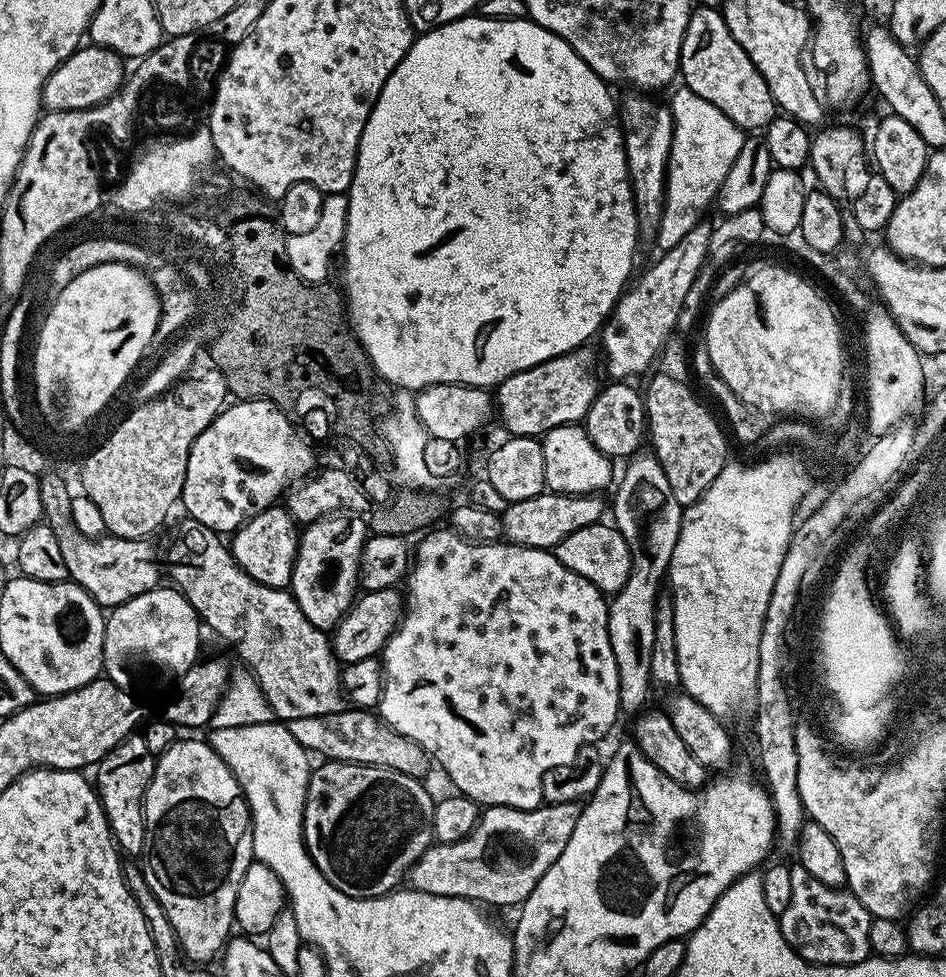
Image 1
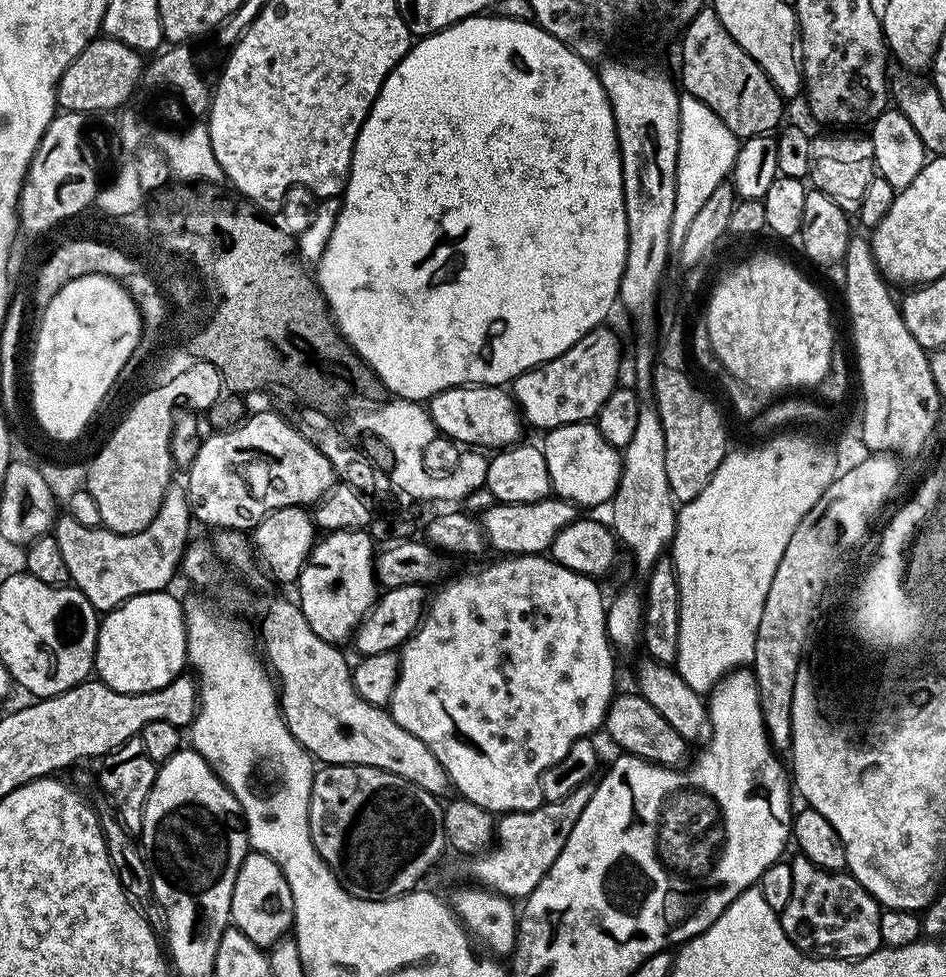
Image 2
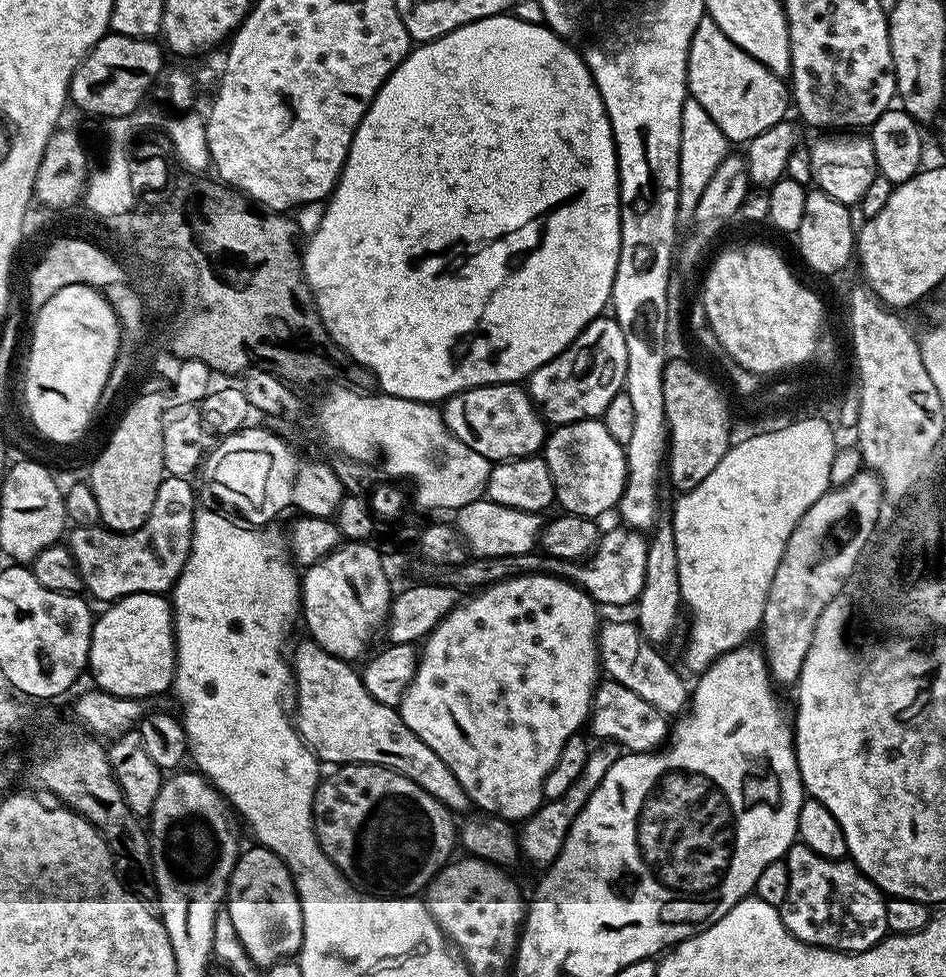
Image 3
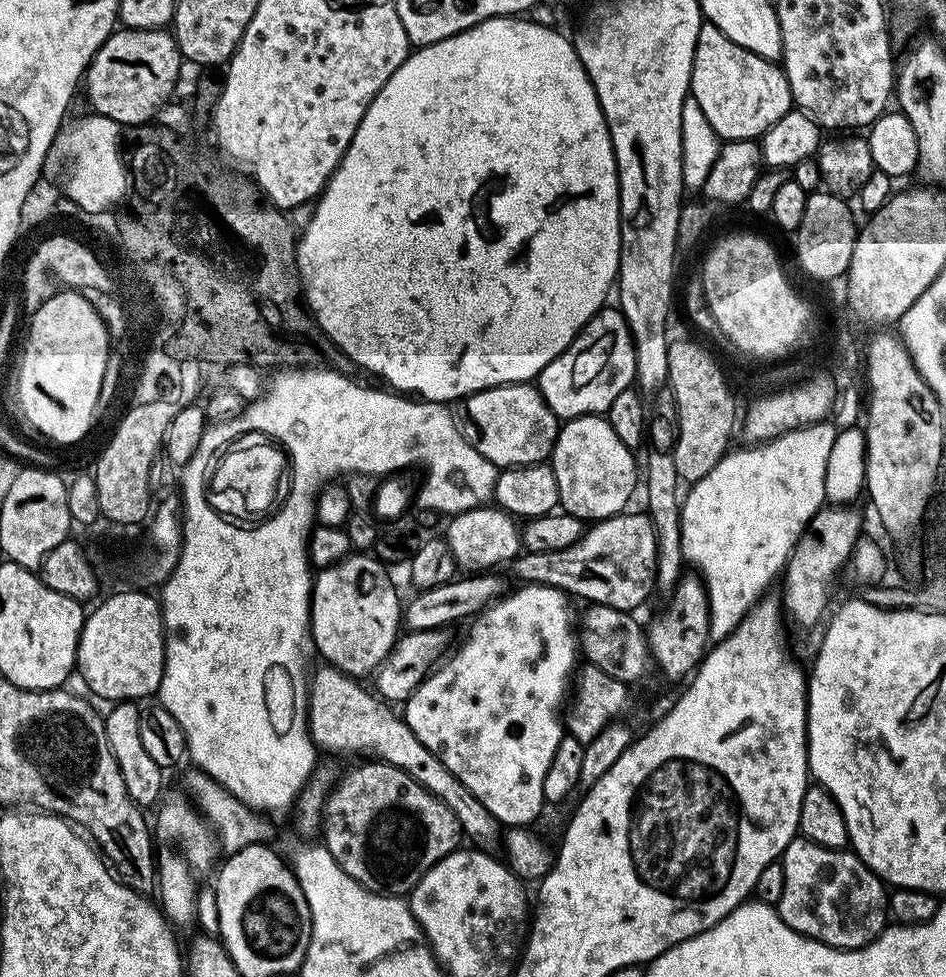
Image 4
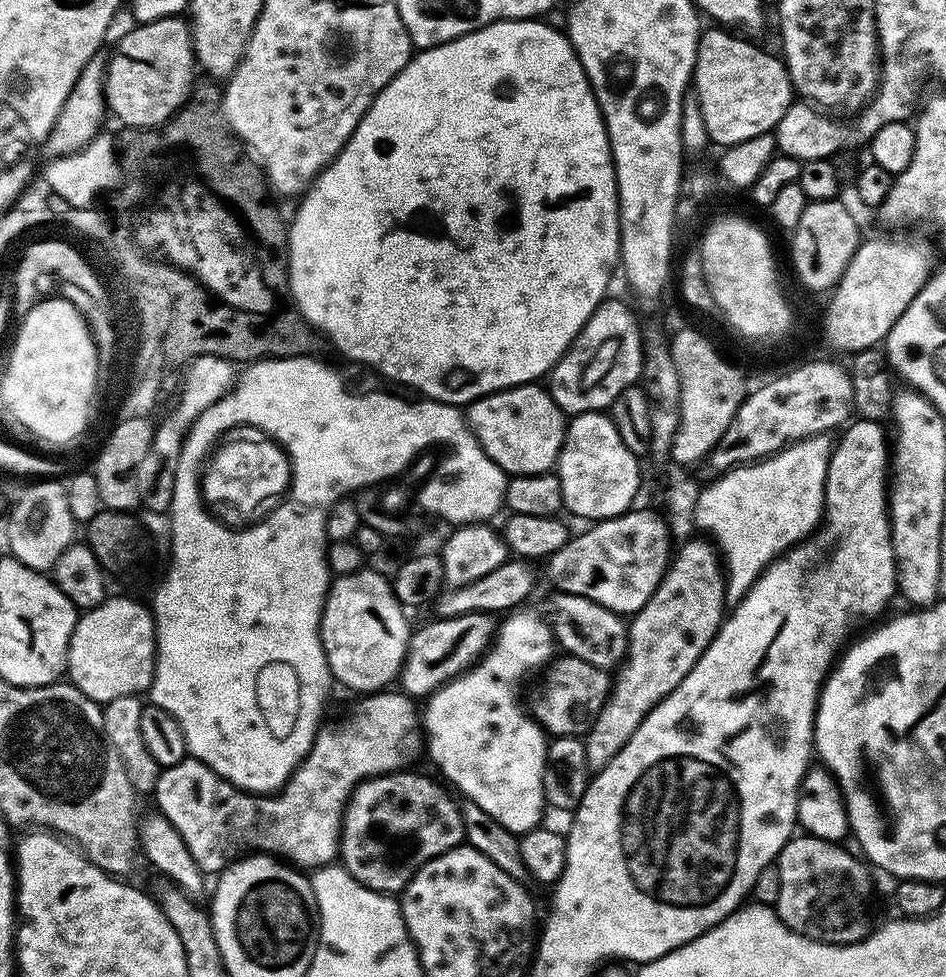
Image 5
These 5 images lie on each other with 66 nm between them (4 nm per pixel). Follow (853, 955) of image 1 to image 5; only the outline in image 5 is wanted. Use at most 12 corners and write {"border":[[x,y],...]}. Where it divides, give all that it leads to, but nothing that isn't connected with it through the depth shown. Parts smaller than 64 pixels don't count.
{"border":[[793,835],[776,856],[790,930],[823,944],[867,938],[869,865]]}

